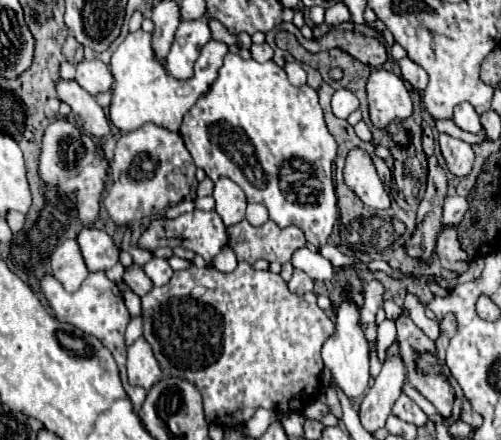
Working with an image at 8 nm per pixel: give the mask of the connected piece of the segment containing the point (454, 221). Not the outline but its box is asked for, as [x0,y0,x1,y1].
[442,197,468,227]

